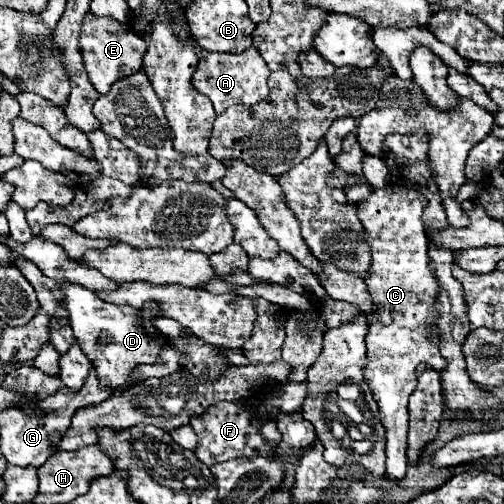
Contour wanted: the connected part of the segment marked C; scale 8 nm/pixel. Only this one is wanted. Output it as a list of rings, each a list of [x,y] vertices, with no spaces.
[[[395,185],[375,189],[367,201],[357,205],[357,213],[371,247],[371,267],[365,283],[371,301],[375,303],[375,315],[365,315],[369,323],[365,339],[369,363],[363,377],[367,379],[367,385],[371,387],[371,393],[379,405],[381,423],[387,433],[387,475],[393,481],[405,477],[409,421],[407,399],[417,387],[415,371],[421,363],[427,363],[437,371],[443,371],[445,367],[445,359],[439,351],[441,329],[437,325],[439,281],[431,267],[429,237],[421,221],[425,205],[427,197],[423,197],[421,191]]]

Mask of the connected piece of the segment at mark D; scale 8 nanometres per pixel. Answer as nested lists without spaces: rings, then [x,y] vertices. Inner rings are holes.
[[[59,281],[57,285],[59,285],[59,291],[65,295],[61,305],[69,315],[69,325],[75,333],[75,339],[79,339],[79,345],[85,351],[85,355],[91,359],[91,363],[95,363],[101,385],[113,387],[115,391],[123,391],[123,389],[135,385],[133,377],[131,377],[133,367],[137,367],[139,363],[155,363],[159,349],[167,341],[151,325],[151,317],[155,317],[155,311],[151,311],[151,307],[147,307],[147,311],[141,313],[127,305],[105,303],[93,291],[89,291],[85,287],[77,287],[75,283],[69,283],[69,281]],[[101,335],[105,335],[109,339],[107,345],[97,343],[97,339]]]

